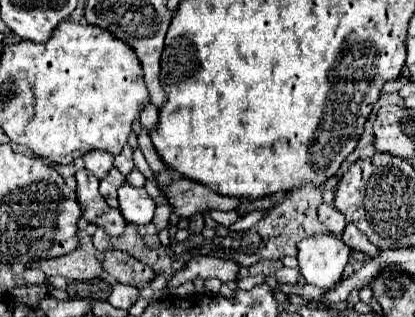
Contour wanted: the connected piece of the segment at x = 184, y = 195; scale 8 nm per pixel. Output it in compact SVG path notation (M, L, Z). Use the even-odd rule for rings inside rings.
M176 178L164 194L170 198L174 206L174 214L182 218L190 218L204 210L236 210L242 202L238 198L224 198L224 194L216 194L208 190L208 186L200 186L200 182L192 182L190 178Z

